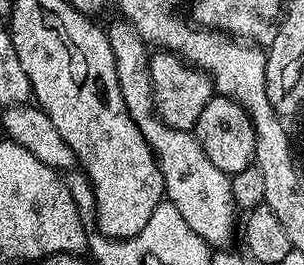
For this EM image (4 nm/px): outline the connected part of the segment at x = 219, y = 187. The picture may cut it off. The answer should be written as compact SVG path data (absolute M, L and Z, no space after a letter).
M121 18L115 21L111 28L105 29L105 33L112 46L112 54L116 57L116 78L120 82L127 112L154 152L154 161L158 163L158 169L164 178L165 199L172 206L176 206L176 210L180 210L180 218L184 218L184 222L188 222L192 231L210 245L211 249L229 249L233 245L230 243L233 242L234 236L236 240L236 205L230 177L211 162L208 154L204 154L204 146L200 146L193 132L172 130L172 126L168 126L156 115L154 87L150 84L151 53L148 51L148 45L145 40L139 38L133 25Z

